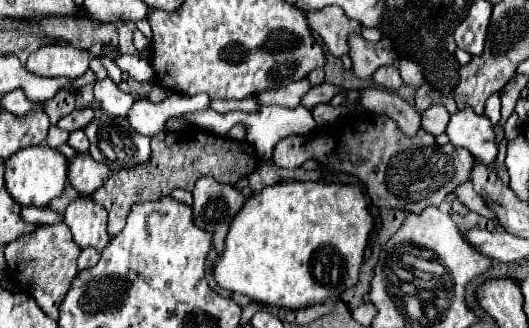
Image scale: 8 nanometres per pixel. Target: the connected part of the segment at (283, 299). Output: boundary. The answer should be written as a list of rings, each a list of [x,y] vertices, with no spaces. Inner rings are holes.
[[[319,181],[277,183],[249,197],[233,219],[225,253],[215,263],[215,281],[227,291],[247,295],[257,303],[279,309],[303,309],[327,299],[337,299],[345,289],[357,285],[371,231],[373,217],[359,187]]]

